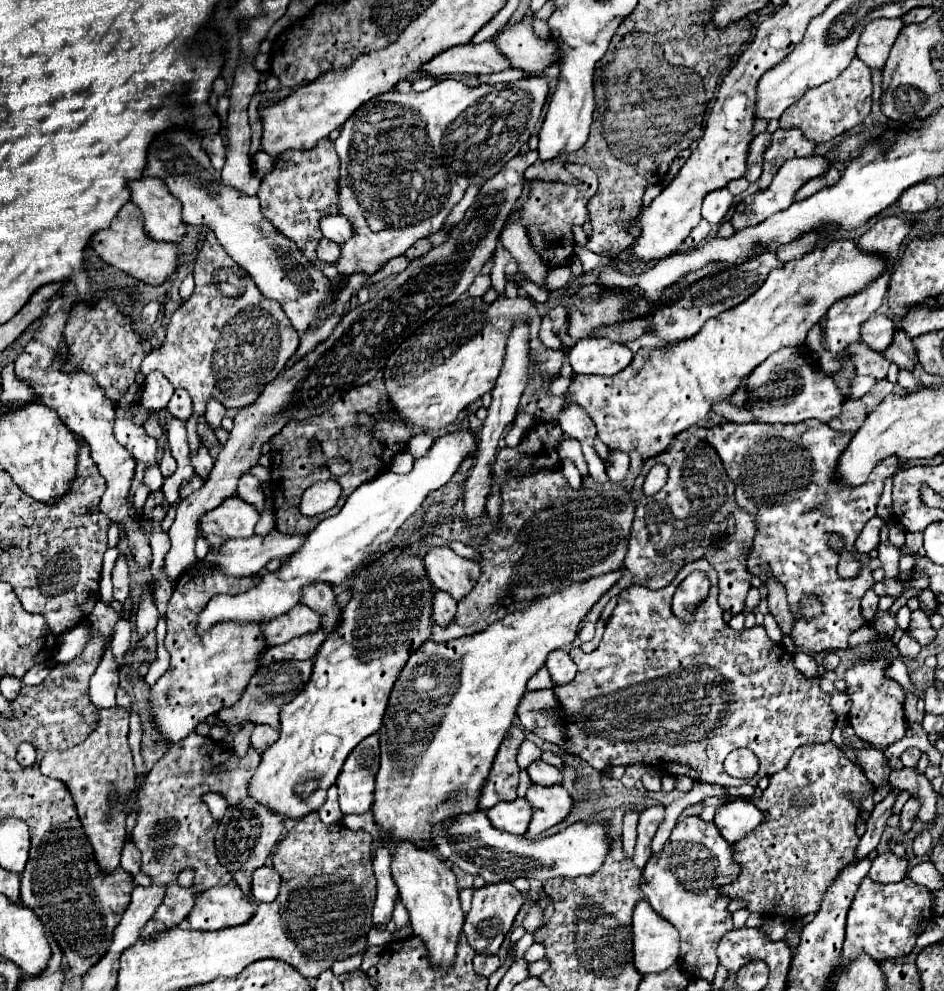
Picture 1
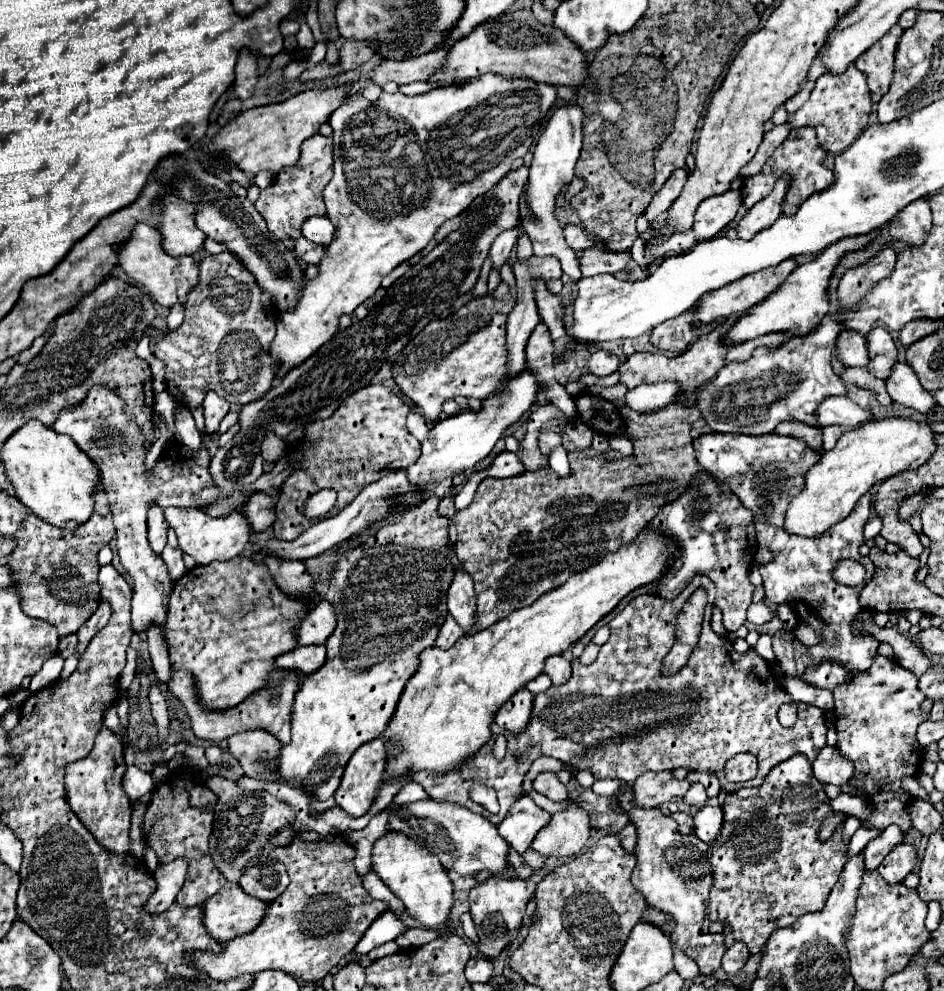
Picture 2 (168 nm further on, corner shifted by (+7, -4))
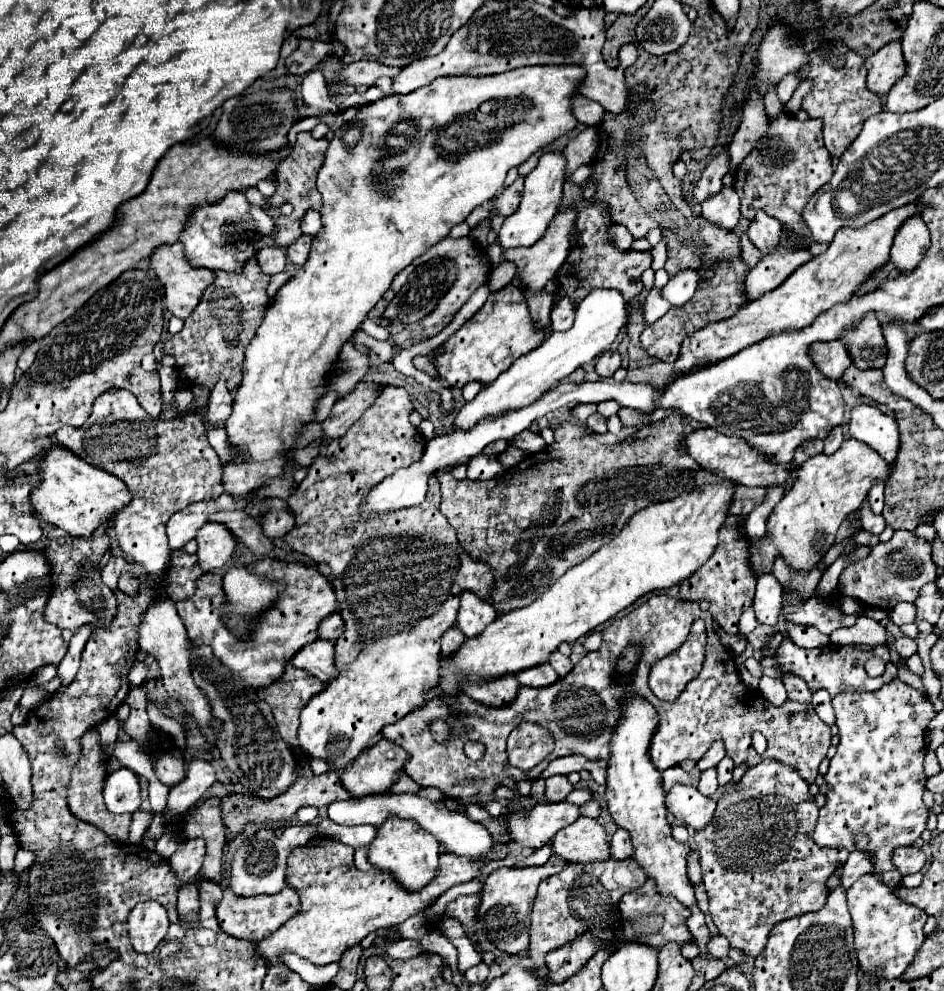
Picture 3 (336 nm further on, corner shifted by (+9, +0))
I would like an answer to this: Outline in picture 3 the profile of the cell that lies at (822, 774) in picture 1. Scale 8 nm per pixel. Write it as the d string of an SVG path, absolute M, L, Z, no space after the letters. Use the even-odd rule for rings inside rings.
M763 760L761 764L757 764L755 768L749 768L745 772L745 776L741 778L739 784L727 788L721 798L717 800L717 810L715 810L715 816L711 820L711 824L707 824L707 828L703 830L697 830L693 840L697 844L697 850L701 854L701 868L703 868L703 884L707 888L707 894L709 894L709 914L713 918L713 924L717 926L719 934L725 936L729 940L729 944L741 952L745 952L747 956L759 956L767 944L767 938L769 938L769 932L773 930L775 924L779 924L781 920L787 920L787 918L793 918L793 916L801 916L801 914L807 914L807 912L817 912L825 906L825 900L827 900L827 878L833 874L835 870L835 864L837 864L837 852L835 850L829 850L829 848L819 848L815 842L813 842L813 830L815 830L815 824L817 824L817 816L819 816L819 808L813 800L813 796L809 794L809 784L799 776L797 770L789 768L787 764L781 764L777 760Z

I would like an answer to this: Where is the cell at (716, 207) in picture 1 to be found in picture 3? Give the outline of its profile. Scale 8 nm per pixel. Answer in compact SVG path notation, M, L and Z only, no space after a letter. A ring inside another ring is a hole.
M723 188L717 196L707 198L701 204L701 216L717 226L733 230L741 218L737 192L733 188Z

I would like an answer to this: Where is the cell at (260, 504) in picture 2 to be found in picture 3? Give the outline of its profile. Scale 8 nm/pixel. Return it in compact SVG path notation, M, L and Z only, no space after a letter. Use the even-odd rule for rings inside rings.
M271 498L267 502L271 504L271 510L263 516L263 534L269 538L281 538L295 526L295 516L285 500Z

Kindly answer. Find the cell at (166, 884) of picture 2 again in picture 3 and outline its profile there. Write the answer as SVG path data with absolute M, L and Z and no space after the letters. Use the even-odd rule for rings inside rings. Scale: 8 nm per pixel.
M201 838L185 840L177 848L177 852L169 858L169 864L171 864L171 870L177 874L177 878L185 882L201 870L203 856L205 856L205 842Z

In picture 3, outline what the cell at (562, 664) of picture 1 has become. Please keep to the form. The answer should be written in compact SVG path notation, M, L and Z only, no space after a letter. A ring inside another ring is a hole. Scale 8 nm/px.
M559 650L557 652L553 652L551 656L549 656L549 664L555 668L555 672L563 678L563 676L567 676L569 672L571 672L571 668L573 668L573 664L571 664L571 660L567 658L567 656L563 656Z

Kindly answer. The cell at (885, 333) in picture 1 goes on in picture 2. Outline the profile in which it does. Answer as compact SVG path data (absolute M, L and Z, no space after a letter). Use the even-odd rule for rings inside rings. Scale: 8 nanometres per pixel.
M843 330L837 342L839 358L843 366L867 366L869 350L867 350L867 336L853 330Z

